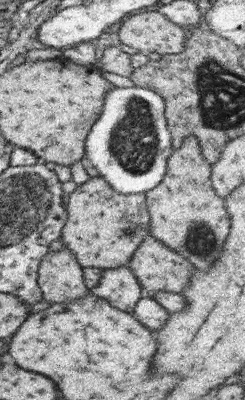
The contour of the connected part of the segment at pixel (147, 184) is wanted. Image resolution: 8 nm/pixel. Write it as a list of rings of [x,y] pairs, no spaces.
[[[114,87],[104,98],[104,106],[100,118],[94,122],[90,134],[85,138],[83,161],[96,168],[98,176],[102,177],[113,191],[122,195],[145,193],[162,181],[166,168],[166,160],[172,153],[171,136],[166,128],[163,114],[162,98],[148,88]]]

